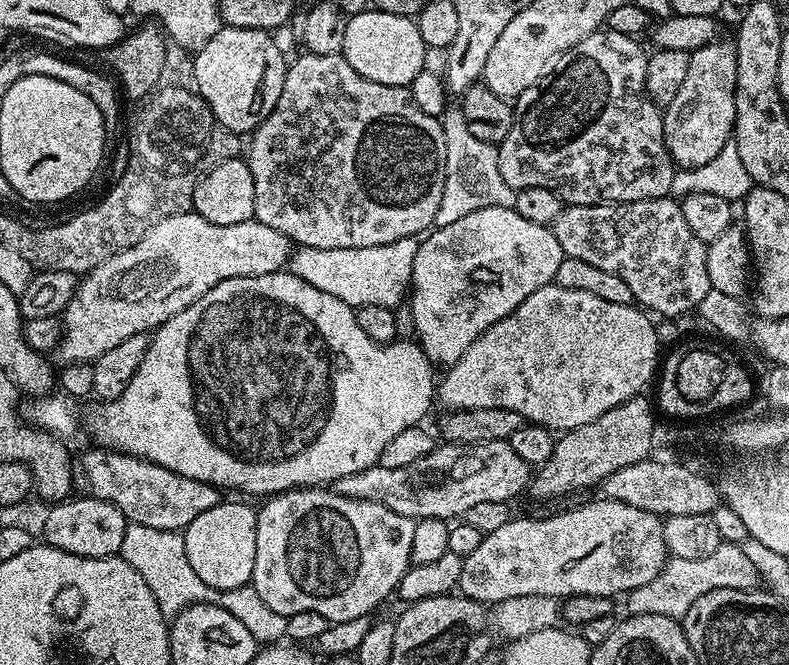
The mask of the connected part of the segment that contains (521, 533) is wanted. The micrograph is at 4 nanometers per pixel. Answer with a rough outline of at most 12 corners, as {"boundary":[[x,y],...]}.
{"boundary":[[599,499],[511,518],[459,591],[616,598],[670,559],[663,519]]}

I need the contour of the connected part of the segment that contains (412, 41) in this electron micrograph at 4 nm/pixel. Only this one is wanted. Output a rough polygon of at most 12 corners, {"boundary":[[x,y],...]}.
{"boundary":[[346,19],[342,55],[362,78],[408,88],[425,71],[415,19]]}

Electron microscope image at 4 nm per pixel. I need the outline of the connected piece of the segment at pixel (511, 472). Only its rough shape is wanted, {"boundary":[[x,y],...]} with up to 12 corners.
{"boundary":[[508,441],[433,447],[426,458],[334,481],[411,520],[455,521],[512,502],[530,465]]}

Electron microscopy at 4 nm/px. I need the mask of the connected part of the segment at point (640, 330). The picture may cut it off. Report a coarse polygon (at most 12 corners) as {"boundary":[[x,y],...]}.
{"boundary":[[555,282],[438,384],[563,434],[653,383],[656,324]]}

